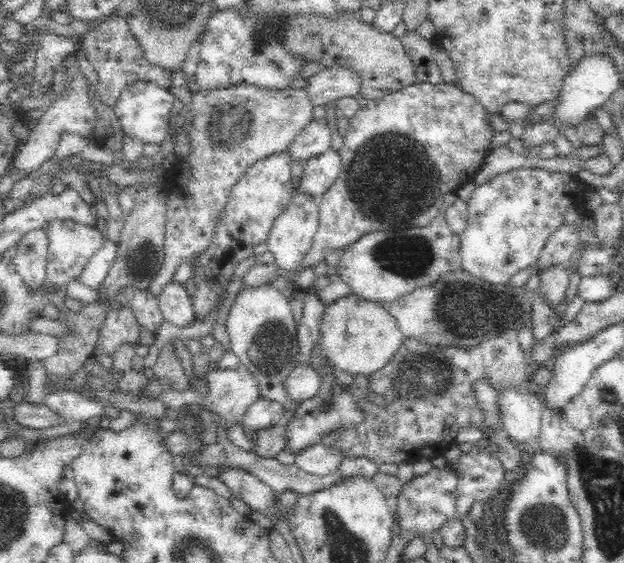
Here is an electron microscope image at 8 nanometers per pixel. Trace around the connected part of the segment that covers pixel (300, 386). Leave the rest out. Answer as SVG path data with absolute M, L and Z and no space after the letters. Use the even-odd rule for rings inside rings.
M297 363L292 369L292 372L286 376L286 380L284 380L284 391L286 391L288 400L299 402L300 404L303 400L312 398L318 392L318 373L312 369L313 365L315 364L300 365L300 363Z

